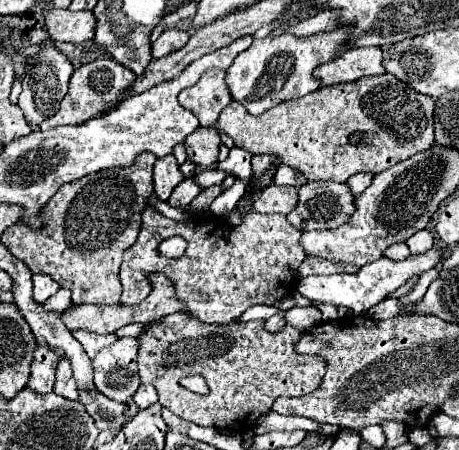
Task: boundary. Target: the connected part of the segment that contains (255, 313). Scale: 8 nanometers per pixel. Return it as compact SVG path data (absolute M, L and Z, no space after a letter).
M257 304L257 306L251 306L249 310L245 310L245 312L241 314L239 320L241 320L241 322L249 322L249 320L267 320L267 318L271 318L275 312L277 312L275 306Z

